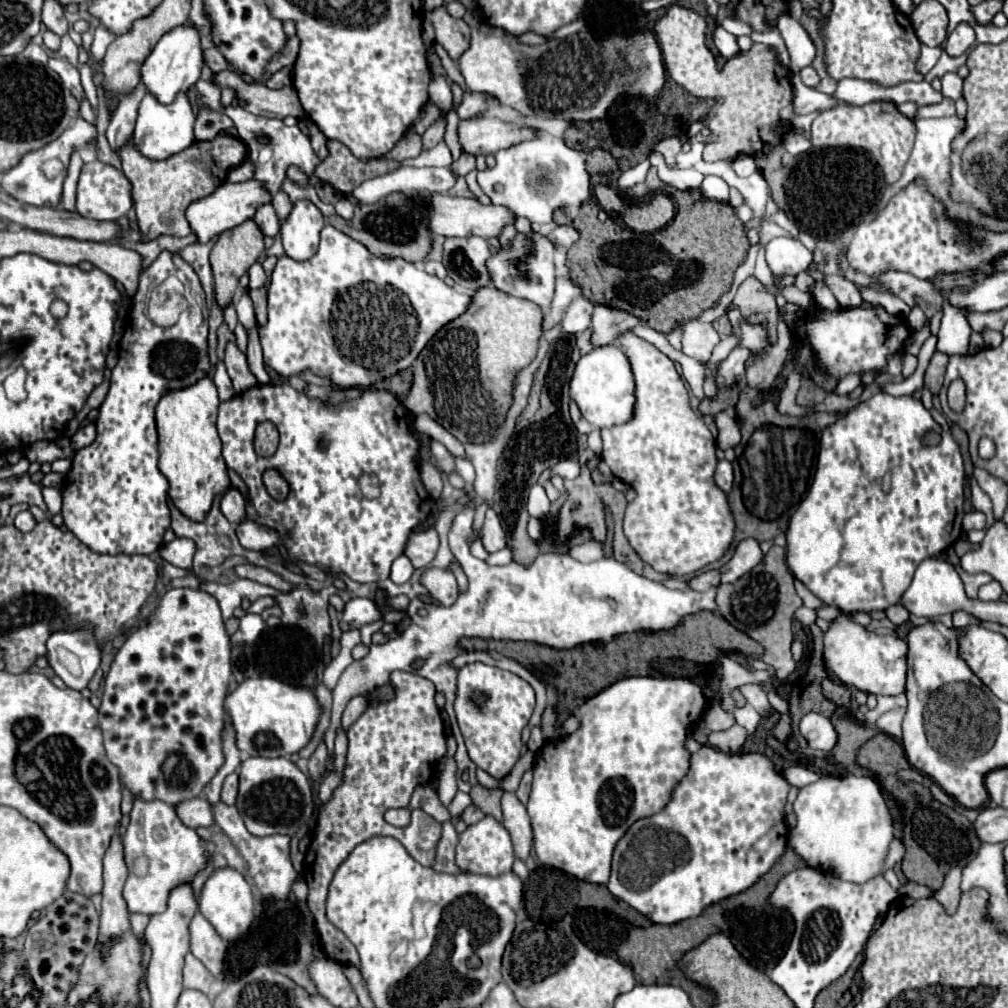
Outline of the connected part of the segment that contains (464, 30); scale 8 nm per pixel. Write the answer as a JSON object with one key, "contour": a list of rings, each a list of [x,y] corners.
{"contour":[[[446,8],[426,12],[426,18],[434,24],[436,42],[456,62],[470,46],[470,26],[464,20],[448,16]]]}

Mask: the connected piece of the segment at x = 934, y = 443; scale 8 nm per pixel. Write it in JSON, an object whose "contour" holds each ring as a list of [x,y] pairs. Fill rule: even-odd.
{"contour":[[[878,392],[872,398],[860,402],[852,410],[848,410],[842,418],[838,418],[836,422],[828,424],[822,430],[813,482],[808,490],[808,496],[798,506],[798,512],[794,512],[794,516],[790,518],[790,526],[788,526],[788,532],[786,532],[788,566],[790,566],[792,574],[812,594],[816,594],[828,606],[836,606],[844,614],[886,610],[888,606],[898,604],[902,592],[910,586],[910,580],[914,576],[916,566],[924,558],[938,556],[940,552],[944,552],[950,546],[950,542],[954,544],[956,538],[960,538],[960,534],[962,534],[962,516],[964,516],[962,504],[964,504],[964,466],[962,466],[962,454],[960,454],[958,444],[954,442],[952,434],[948,430],[944,430],[938,422],[934,422],[934,418],[922,406],[920,400],[916,400],[912,396],[890,396],[890,394]],[[888,472],[892,472],[892,486],[890,486],[890,492],[884,492],[882,490],[882,480],[884,480],[884,474],[888,474]]]}

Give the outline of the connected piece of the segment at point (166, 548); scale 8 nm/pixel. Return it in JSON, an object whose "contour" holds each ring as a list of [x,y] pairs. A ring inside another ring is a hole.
{"contour":[[[176,538],[160,548],[160,556],[180,568],[190,568],[194,552],[196,552],[196,544],[190,538]]]}

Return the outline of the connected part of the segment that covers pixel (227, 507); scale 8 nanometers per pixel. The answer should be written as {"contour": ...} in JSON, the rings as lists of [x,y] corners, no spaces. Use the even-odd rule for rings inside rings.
{"contour":[[[230,488],[230,492],[226,492],[226,494],[222,496],[220,510],[222,510],[222,514],[224,514],[234,526],[238,526],[240,522],[246,520],[246,500],[244,500],[244,496],[242,496],[236,488]]]}

